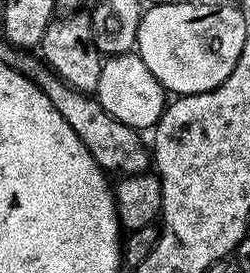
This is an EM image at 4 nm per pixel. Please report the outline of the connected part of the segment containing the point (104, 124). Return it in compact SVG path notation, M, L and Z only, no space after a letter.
M39 63L38 67L37 75L35 74L38 89L44 93L47 101L51 101L51 105L55 105L55 109L59 109L59 113L65 118L67 125L71 125L71 129L75 129L75 137L79 137L79 141L83 141L83 145L87 147L87 153L91 153L91 157L101 166L102 171L106 173L121 171L117 173L127 176L139 175L150 170L151 151L146 140L144 143L140 139L142 136L137 129L128 127L122 121L111 117L111 114L104 111L103 105L97 103L92 94L75 91L48 67L39 66Z

